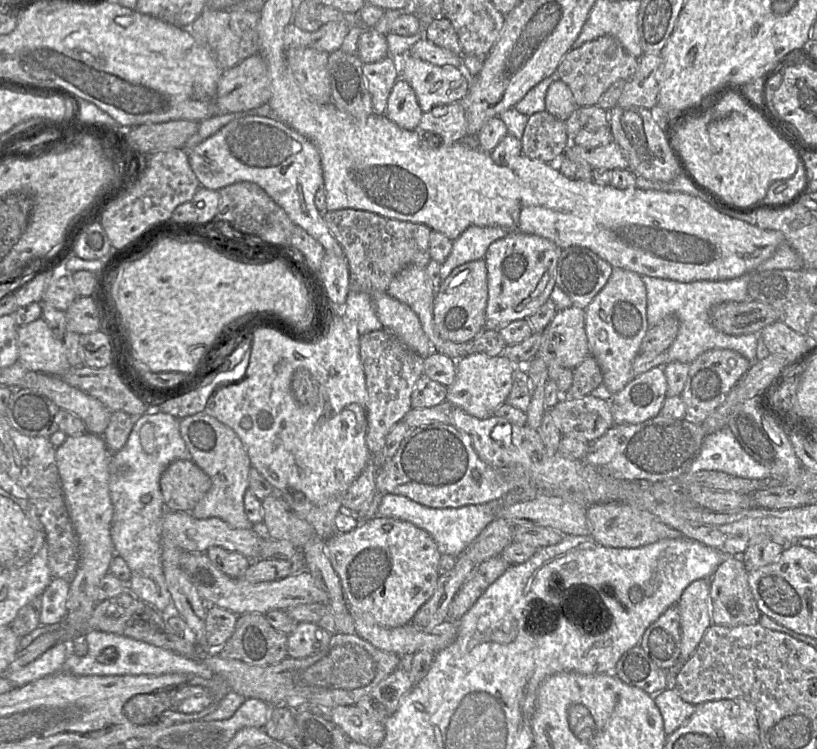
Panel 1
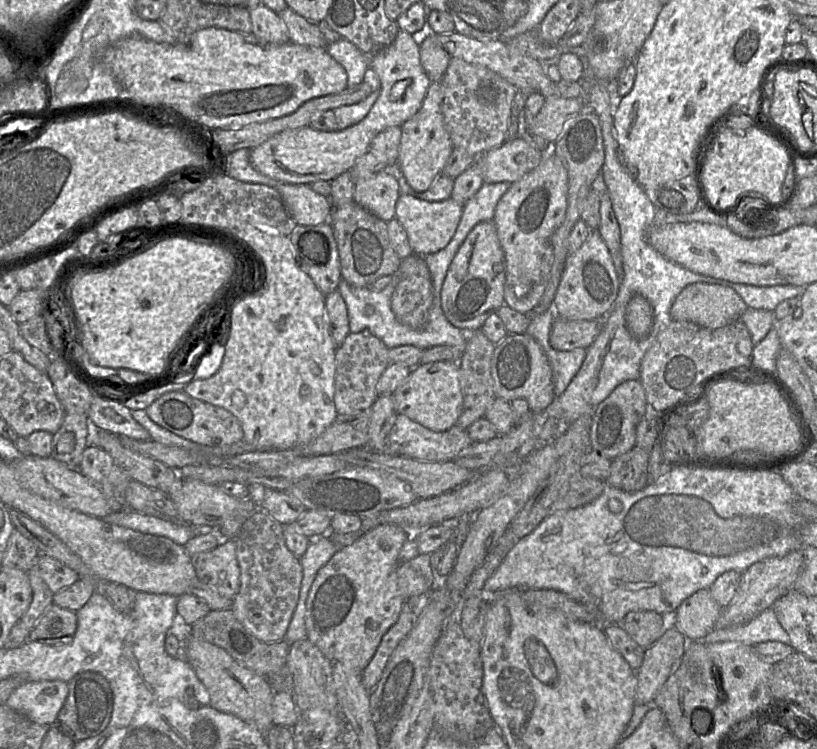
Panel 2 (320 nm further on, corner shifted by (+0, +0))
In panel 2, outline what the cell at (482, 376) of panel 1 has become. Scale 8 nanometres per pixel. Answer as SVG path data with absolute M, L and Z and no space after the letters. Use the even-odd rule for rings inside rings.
M437 361L419 364L412 368L404 383L390 395L398 415L405 415L432 431L446 431L456 424L462 412L463 395L459 380L459 363Z

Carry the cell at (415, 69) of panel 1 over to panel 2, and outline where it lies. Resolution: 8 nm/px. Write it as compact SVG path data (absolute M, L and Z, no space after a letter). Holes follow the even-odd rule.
M399 30L395 40L389 46L370 56L370 66L377 73L381 86L379 97L363 120L345 129L329 132L310 126L284 130L251 149L252 166L260 173L279 182L291 184L309 184L319 180L331 182L341 173L353 168L357 160L369 151L372 140L377 134L393 126L401 127L404 122L408 121L420 109L431 85L431 80L420 62L419 43L412 34Z

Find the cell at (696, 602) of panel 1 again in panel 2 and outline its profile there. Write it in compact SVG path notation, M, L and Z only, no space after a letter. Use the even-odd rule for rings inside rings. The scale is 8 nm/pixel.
M673 626L659 638L651 647L645 649L641 667L636 671L637 688L636 703L652 704L657 692L666 682L679 664L687 647L687 638Z

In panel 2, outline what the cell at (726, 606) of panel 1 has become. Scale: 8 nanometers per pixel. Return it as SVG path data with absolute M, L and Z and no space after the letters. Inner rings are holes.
M702 589L685 599L675 612L675 626L688 640L702 640L715 629L722 607L713 599L709 589Z

